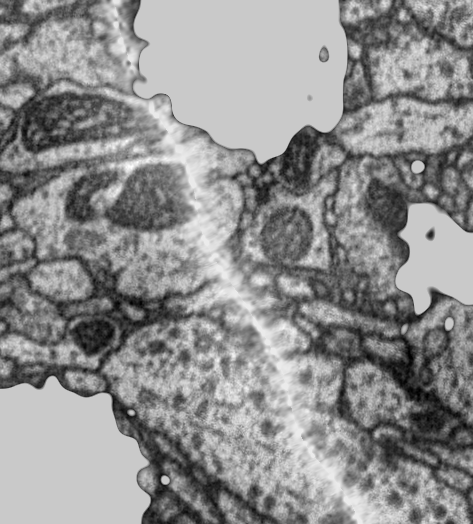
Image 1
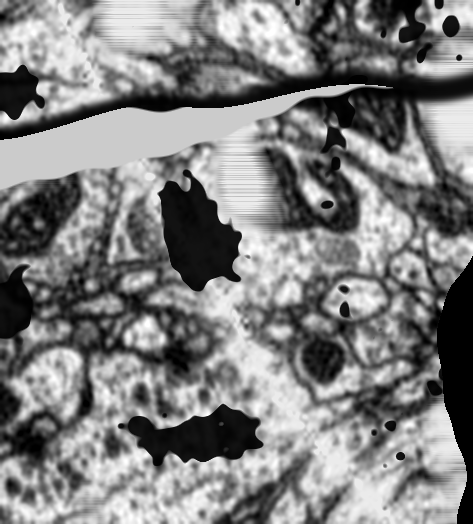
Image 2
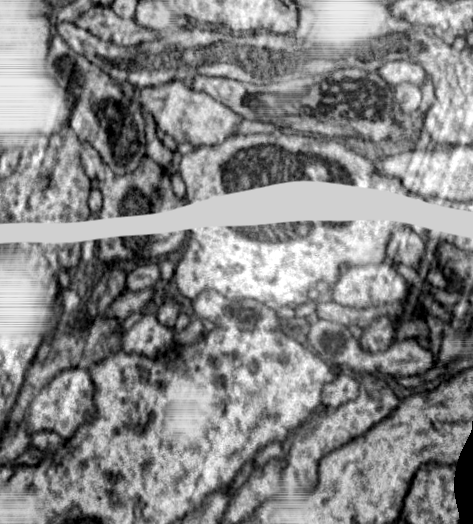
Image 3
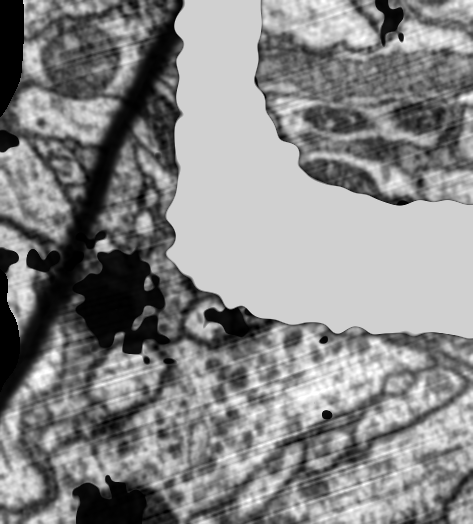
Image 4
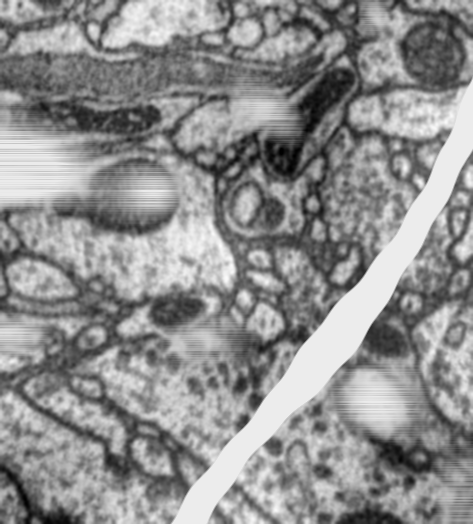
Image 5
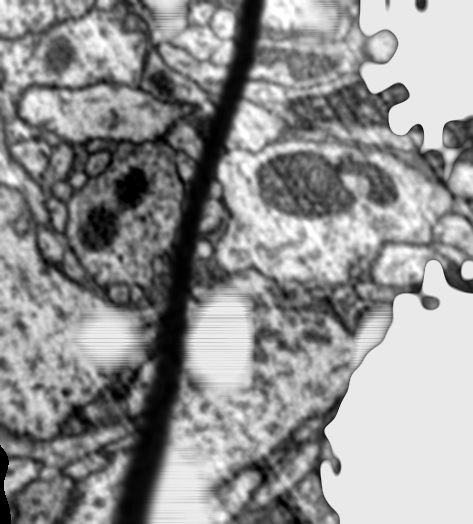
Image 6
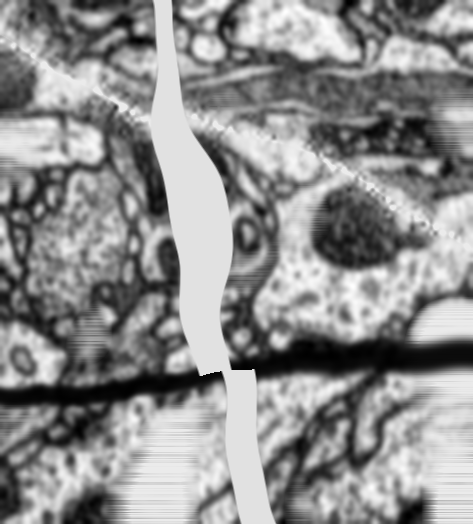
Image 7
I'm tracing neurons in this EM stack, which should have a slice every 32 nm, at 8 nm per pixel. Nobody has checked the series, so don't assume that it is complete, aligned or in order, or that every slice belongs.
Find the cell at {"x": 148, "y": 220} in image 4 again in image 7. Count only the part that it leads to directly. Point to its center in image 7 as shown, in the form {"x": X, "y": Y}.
{"x": 129, "y": 270}

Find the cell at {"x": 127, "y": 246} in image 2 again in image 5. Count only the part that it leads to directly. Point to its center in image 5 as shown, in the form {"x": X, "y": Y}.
{"x": 282, "y": 217}

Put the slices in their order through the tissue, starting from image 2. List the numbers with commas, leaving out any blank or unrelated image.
2, 1, 6, 3, 7, 5, 4

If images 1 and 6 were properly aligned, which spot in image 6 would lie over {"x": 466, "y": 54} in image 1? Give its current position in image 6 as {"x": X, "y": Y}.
{"x": 39, "y": 41}

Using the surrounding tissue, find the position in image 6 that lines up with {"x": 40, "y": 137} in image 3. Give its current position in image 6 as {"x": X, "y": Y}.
{"x": 131, "y": 143}

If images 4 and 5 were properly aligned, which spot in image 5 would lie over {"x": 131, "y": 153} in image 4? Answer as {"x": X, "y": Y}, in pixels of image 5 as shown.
{"x": 329, "y": 163}

